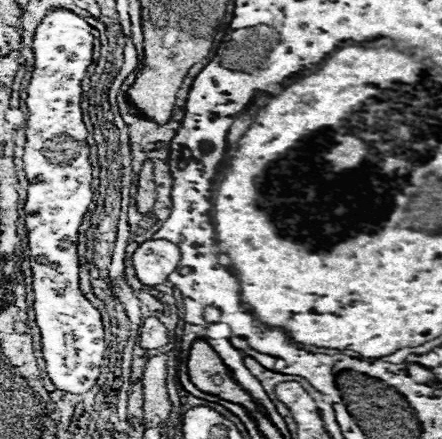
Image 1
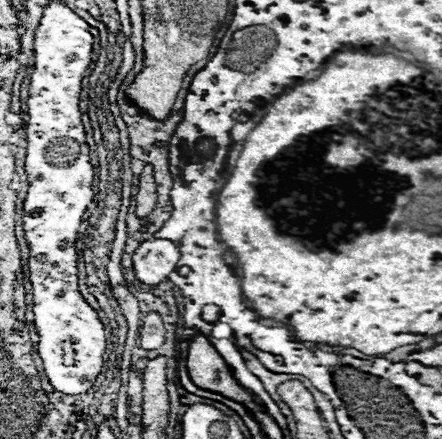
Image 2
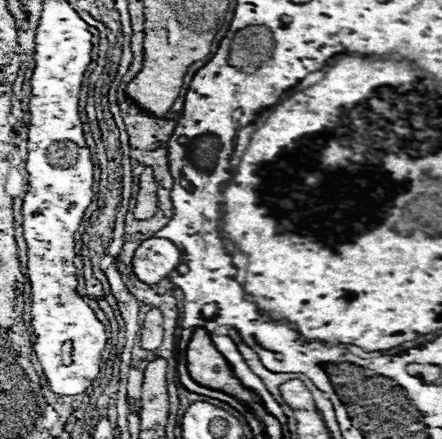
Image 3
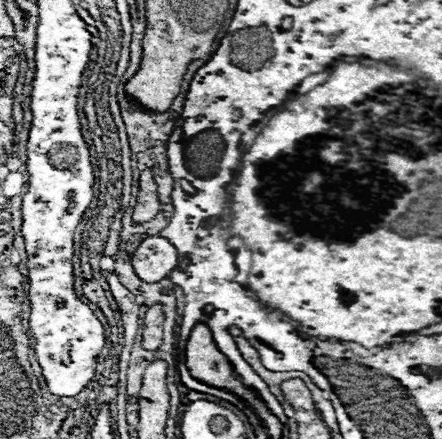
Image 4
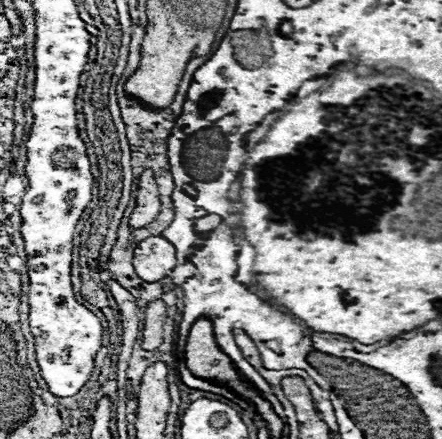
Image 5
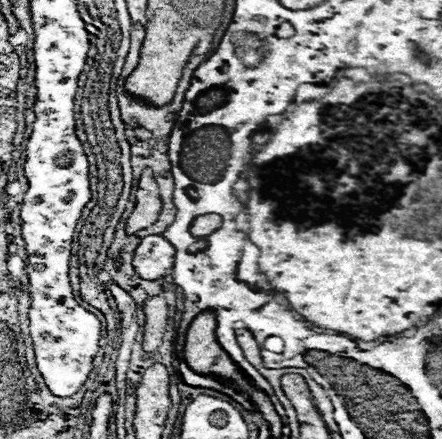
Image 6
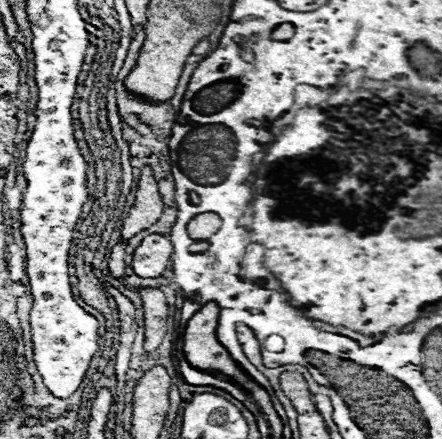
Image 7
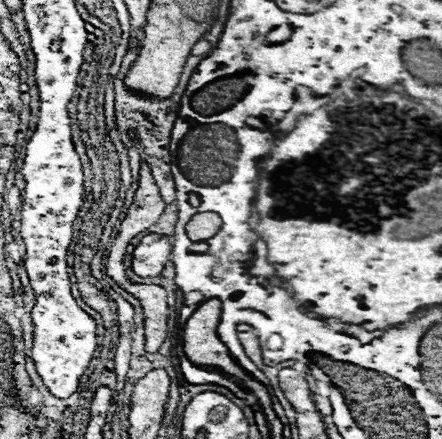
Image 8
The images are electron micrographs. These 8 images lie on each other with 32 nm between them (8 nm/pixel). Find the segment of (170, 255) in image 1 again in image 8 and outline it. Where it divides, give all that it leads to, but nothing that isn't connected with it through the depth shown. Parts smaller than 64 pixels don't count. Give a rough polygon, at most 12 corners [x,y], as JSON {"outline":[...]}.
{"outline":[[148,234],[132,254],[142,278],[160,276],[170,260],[168,236]]}

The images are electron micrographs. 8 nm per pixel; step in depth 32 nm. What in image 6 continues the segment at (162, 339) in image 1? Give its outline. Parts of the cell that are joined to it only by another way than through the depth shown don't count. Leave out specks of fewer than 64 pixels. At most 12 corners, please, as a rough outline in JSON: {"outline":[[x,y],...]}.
{"outline":[[146,300],[142,348],[154,352],[162,344],[166,300]]}

